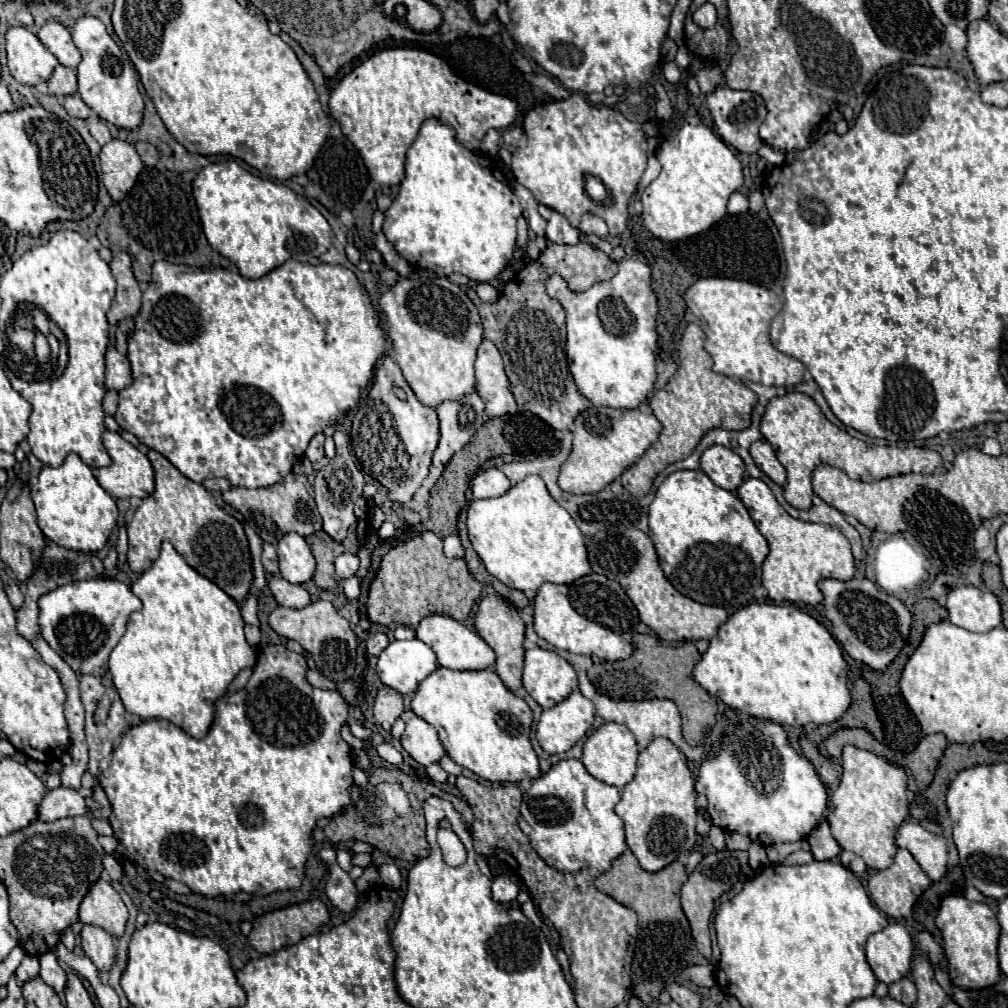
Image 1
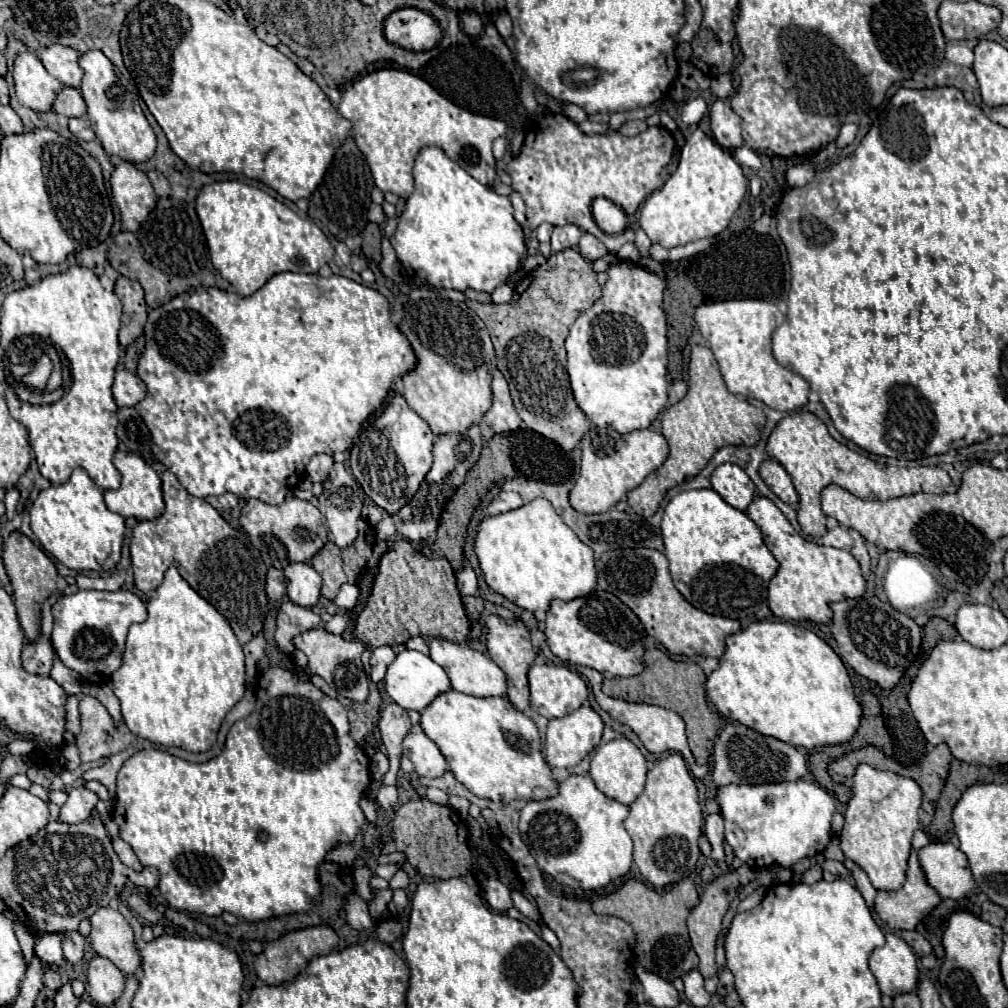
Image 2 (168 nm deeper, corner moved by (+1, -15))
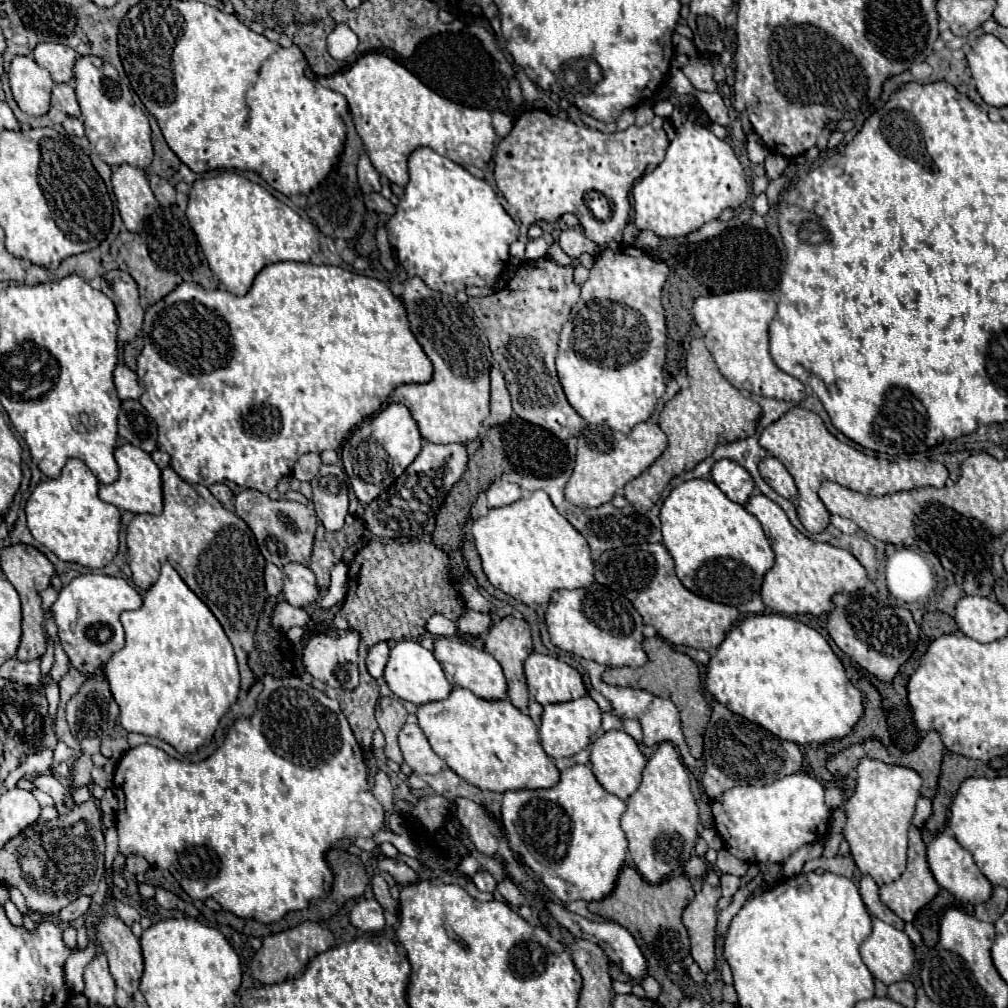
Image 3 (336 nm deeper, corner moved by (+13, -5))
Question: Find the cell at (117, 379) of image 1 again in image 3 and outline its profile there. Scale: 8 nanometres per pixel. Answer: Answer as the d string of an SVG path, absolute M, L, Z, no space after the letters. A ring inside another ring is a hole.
M119 364L115 368L115 388L117 388L117 394L121 400L137 400L145 392L137 374L131 368L127 368L125 364Z

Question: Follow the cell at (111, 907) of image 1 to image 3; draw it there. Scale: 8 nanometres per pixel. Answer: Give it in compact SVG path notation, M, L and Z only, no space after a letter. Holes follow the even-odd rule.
M109 916L95 926L95 940L109 958L115 984L123 988L129 998L135 998L139 994L139 982L143 974L139 938L133 936L131 928L123 920Z

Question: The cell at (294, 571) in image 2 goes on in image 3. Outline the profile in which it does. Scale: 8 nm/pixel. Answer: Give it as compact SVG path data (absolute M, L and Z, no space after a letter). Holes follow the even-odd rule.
M291 562L283 568L285 588L283 594L291 606L305 608L319 598L319 588L315 586L315 574L297 562Z

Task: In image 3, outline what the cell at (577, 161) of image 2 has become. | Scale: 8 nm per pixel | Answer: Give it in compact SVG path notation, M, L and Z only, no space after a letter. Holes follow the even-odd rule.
M527 110L517 118L517 122L513 124L513 130L497 146L495 180L497 180L497 186L503 192L505 200L517 210L517 218L521 220L523 226L529 226L535 222L555 222L563 214L573 212L579 216L583 232L589 240L593 240L595 244L599 244L603 248L619 246L621 236L623 236L623 228L627 224L629 210L631 210L629 190L633 188L635 180L645 174L649 164L659 164L665 158L667 146L671 142L667 126L671 126L669 118L653 118L653 122L643 126L643 128L629 126L623 132L603 134L595 128L577 126L575 122L571 122L567 118L557 118L557 116L551 116L543 110ZM589 190L597 190L607 200L611 200L613 214L609 220L605 220L605 222L595 220L591 210L585 206L583 196Z

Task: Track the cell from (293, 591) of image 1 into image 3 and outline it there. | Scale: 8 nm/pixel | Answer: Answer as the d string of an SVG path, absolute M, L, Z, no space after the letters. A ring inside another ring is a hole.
M279 602L273 612L273 628L287 632L291 626L307 626L309 614L303 608L295 608L289 602Z

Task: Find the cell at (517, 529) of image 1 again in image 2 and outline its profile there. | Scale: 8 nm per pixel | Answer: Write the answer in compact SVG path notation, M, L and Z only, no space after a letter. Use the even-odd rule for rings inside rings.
M535 498L517 510L487 516L479 522L473 540L485 582L491 590L543 620L551 600L573 600L595 590L597 572L593 550L561 520L545 498Z

